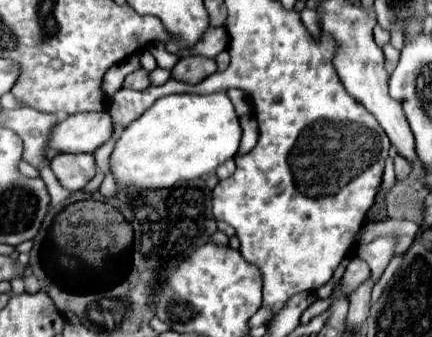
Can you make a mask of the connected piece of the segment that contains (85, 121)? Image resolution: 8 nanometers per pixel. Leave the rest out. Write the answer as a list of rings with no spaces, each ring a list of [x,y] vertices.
[[[106,111],[76,113],[52,127],[48,147],[56,153],[92,153],[112,135],[112,119]]]

